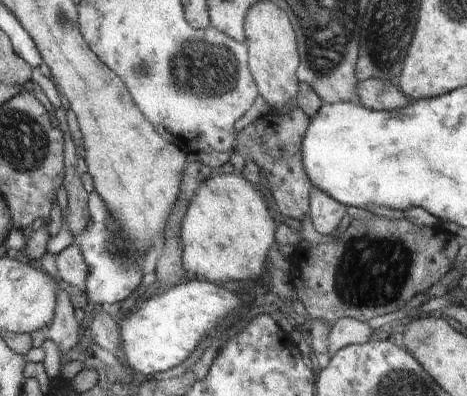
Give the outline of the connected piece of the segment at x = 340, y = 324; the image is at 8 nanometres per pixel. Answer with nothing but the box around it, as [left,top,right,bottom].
[328,319,375,355]

